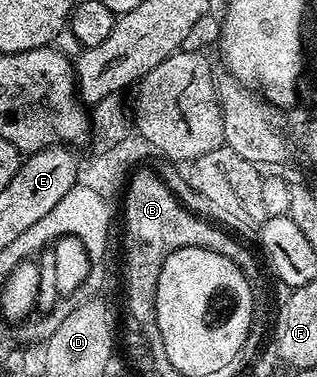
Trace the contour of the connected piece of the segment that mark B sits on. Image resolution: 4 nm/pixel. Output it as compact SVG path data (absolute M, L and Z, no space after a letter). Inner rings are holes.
M136 169L127 178L122 191L124 197L124 274L123 286L130 283L154 283L162 273L162 265L170 253L183 247L206 245L214 253L222 253L222 257L230 257L238 269L247 277L252 286L252 325L259 329L264 323L264 311L260 302L264 299L264 275L261 264L239 243L235 234L229 233L223 226L195 215L188 207L180 204L180 199L152 171ZM260 267L261 271L260 272ZM264 274L264 275L263 275Z

